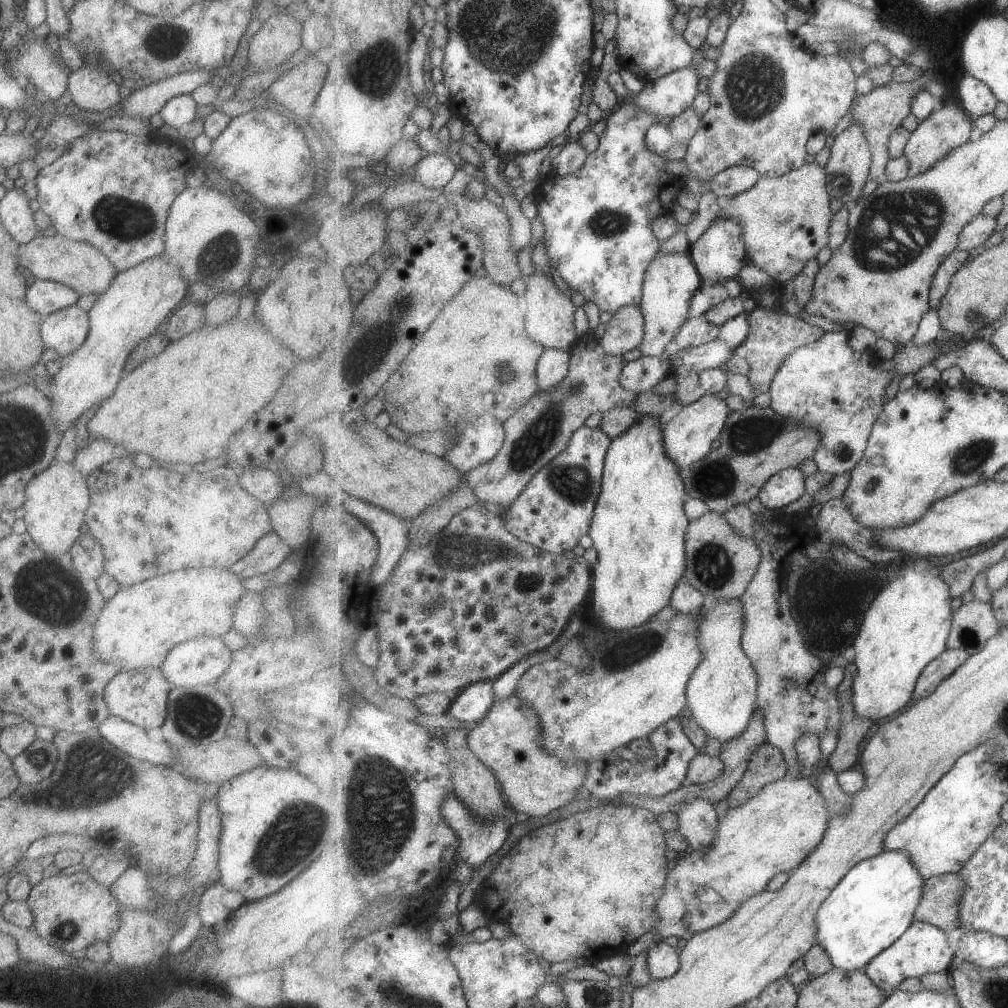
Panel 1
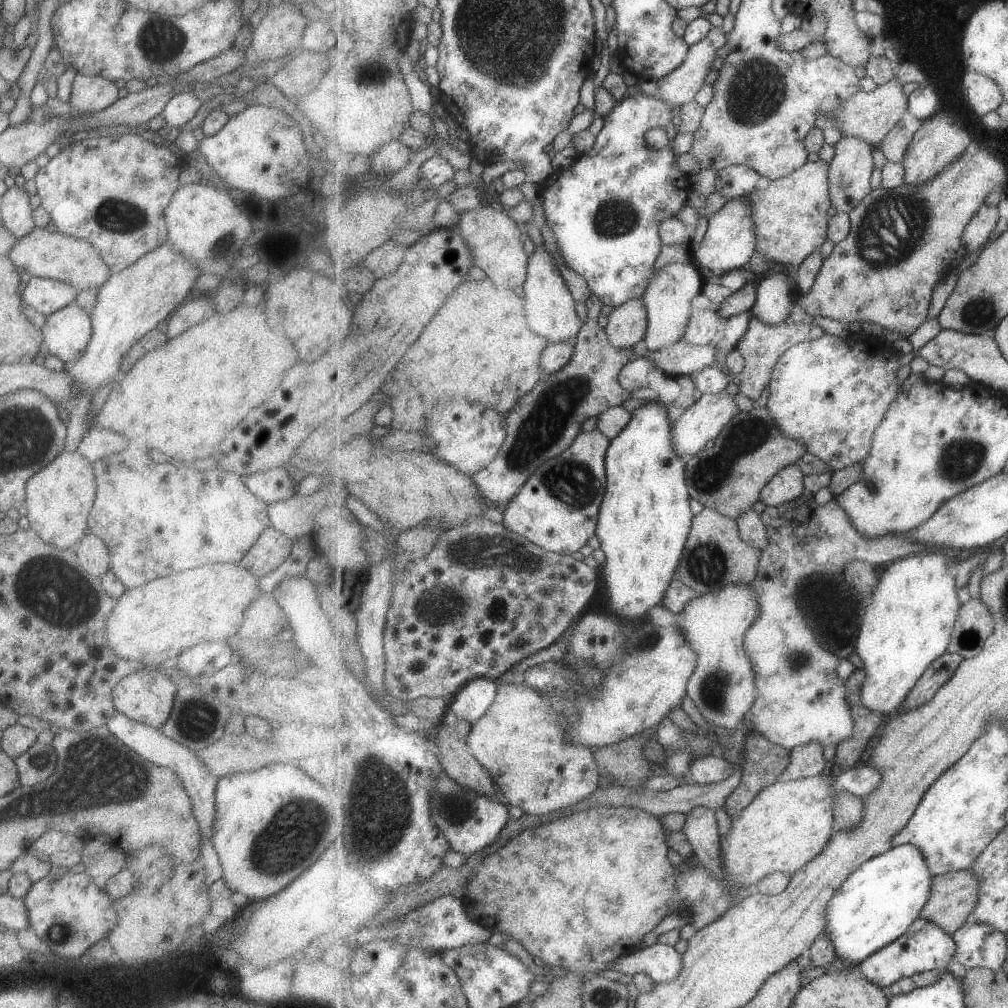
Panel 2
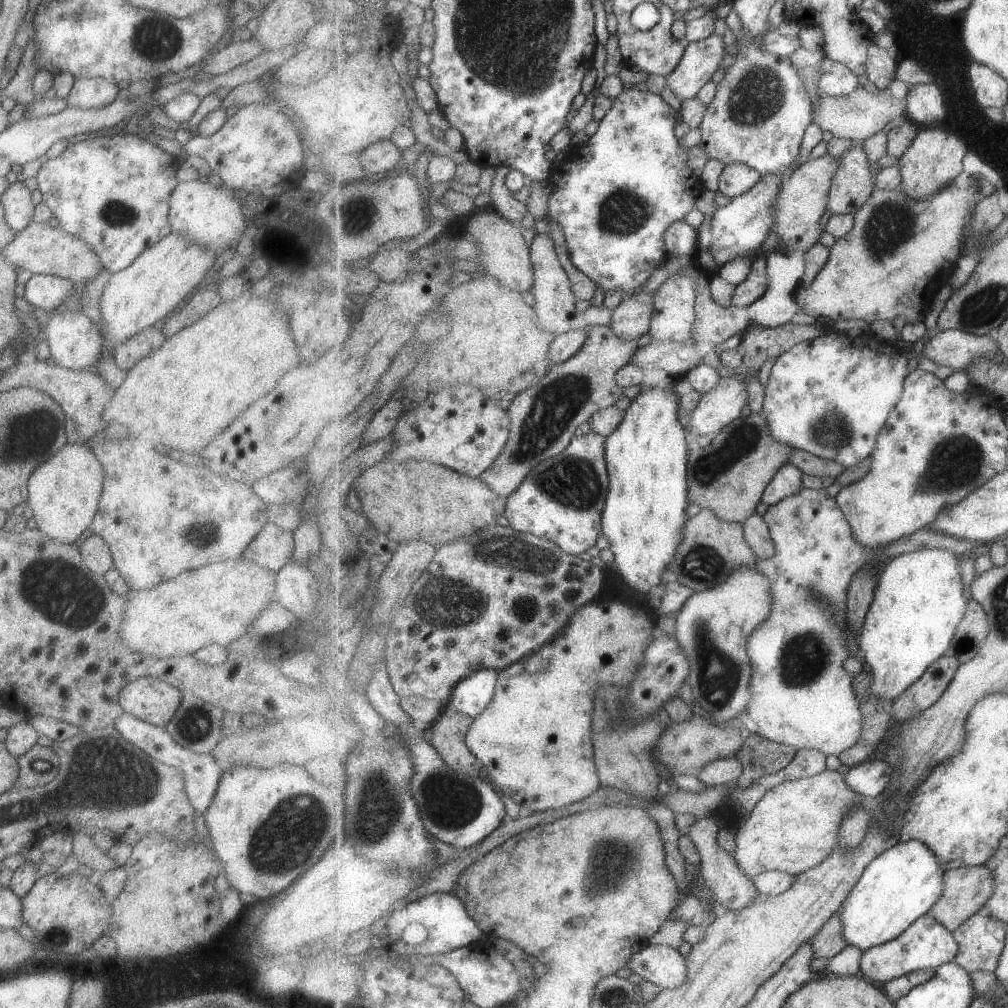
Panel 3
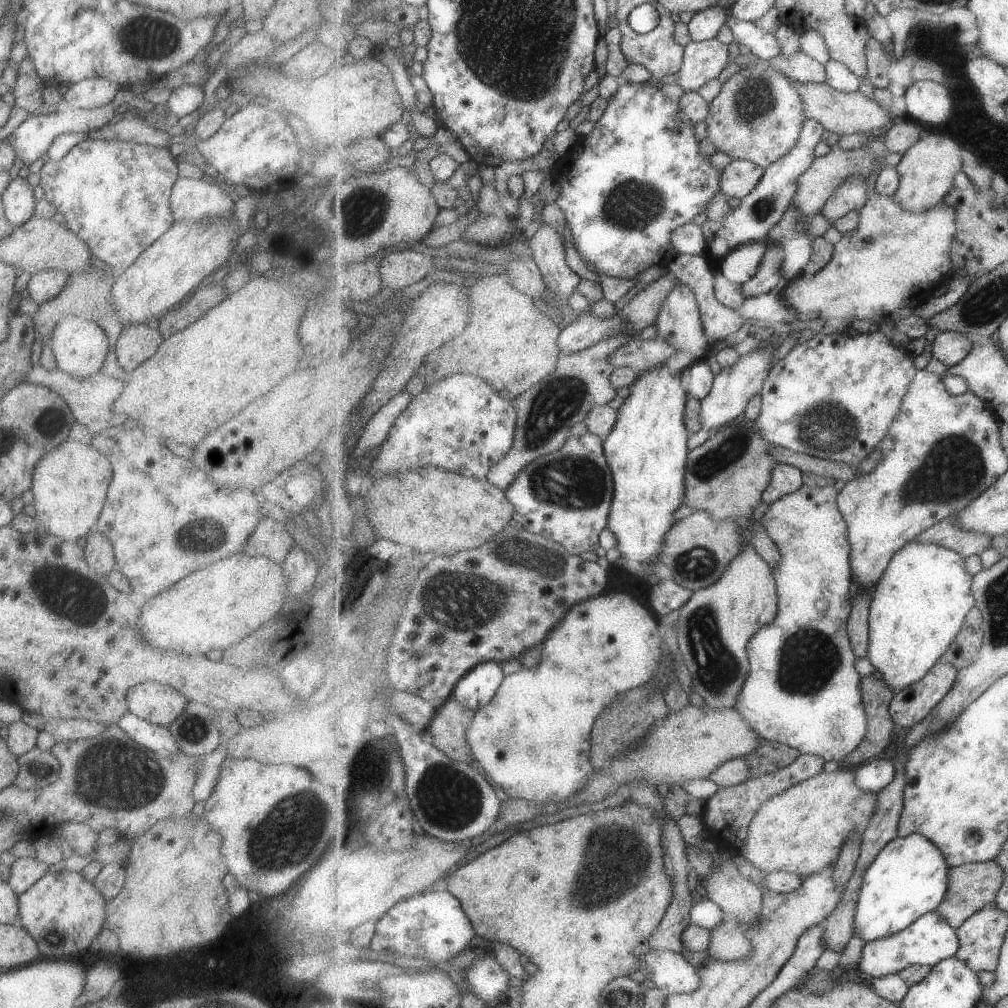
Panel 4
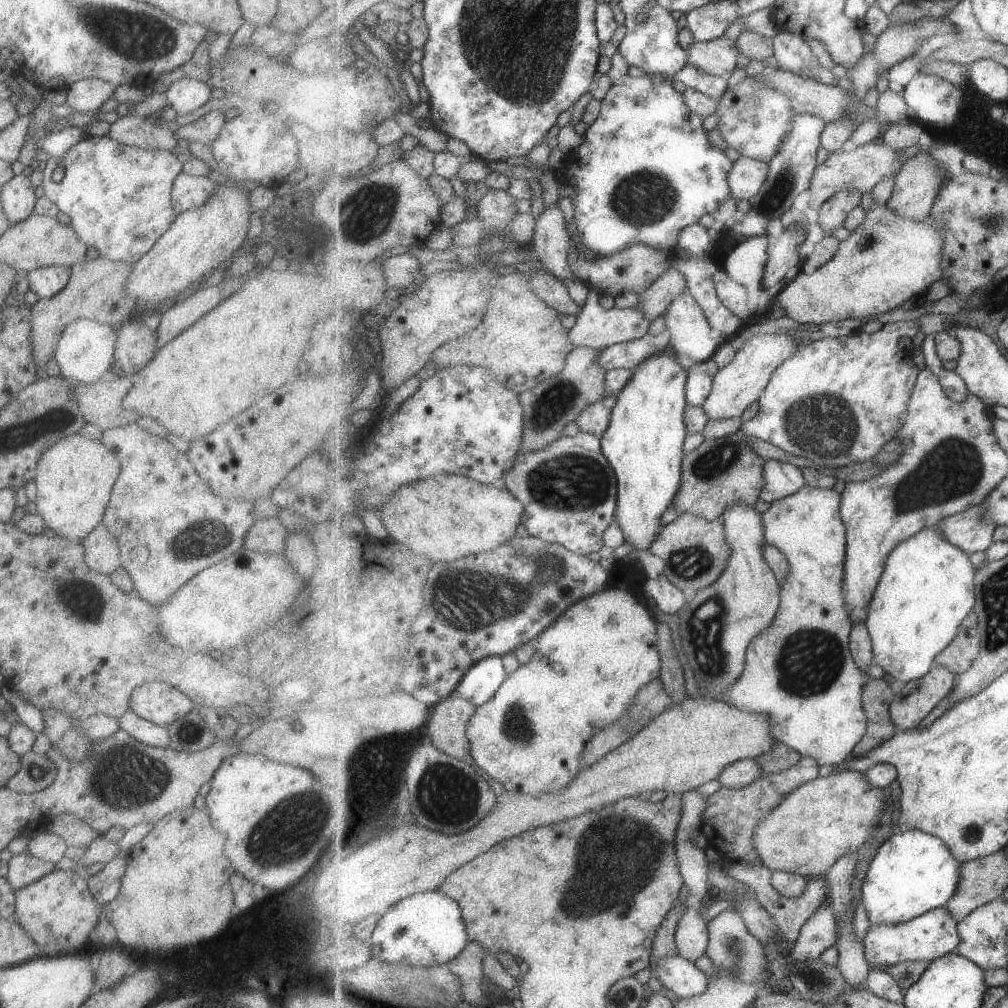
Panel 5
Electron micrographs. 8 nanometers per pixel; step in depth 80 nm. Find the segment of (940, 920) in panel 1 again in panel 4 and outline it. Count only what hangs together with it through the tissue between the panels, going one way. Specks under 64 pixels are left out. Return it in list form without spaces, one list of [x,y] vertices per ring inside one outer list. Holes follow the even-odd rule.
[[[995,860],[953,867],[949,874],[949,893],[947,898],[945,898],[944,902],[941,902],[935,912],[941,914],[957,930],[979,910],[995,903],[1001,884],[1003,884],[1003,870],[1001,870],[1001,866]]]

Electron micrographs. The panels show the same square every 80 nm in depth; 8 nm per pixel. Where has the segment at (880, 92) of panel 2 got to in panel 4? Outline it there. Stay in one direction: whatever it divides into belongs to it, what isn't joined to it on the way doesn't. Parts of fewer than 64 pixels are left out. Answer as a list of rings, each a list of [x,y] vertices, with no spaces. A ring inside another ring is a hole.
[[[793,80],[793,84],[797,86],[799,94],[803,96],[806,119],[819,122],[826,131],[835,132],[837,135],[875,135],[893,118],[889,116],[887,108],[883,104],[879,104],[879,100],[874,100],[871,96],[864,96],[859,90],[845,93],[831,88],[827,83],[801,84],[801,82]]]

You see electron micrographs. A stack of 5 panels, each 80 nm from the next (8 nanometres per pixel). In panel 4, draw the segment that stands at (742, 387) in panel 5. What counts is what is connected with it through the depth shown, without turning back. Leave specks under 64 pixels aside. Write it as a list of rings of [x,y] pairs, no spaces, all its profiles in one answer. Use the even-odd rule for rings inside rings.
[[[751,351],[742,355],[737,364],[734,364],[731,368],[723,369],[716,376],[711,393],[701,402],[699,420],[701,420],[703,430],[716,433],[733,420],[737,420],[737,416],[746,413],[749,402],[752,402],[753,396],[757,396],[759,392],[762,392],[765,380],[773,368],[773,351]]]

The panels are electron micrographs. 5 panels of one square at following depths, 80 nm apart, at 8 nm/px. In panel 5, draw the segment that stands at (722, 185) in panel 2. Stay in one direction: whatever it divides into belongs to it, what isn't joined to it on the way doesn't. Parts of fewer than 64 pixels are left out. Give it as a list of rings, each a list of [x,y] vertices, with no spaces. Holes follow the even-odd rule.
[[[751,157],[736,160],[728,178],[733,198],[750,201],[763,188],[769,171],[770,163]]]

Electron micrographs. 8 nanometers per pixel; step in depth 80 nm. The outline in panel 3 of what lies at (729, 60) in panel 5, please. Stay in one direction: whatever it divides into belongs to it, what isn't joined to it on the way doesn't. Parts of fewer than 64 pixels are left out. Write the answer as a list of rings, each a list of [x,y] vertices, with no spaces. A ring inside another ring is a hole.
[[[711,34],[709,38],[686,45],[686,52],[679,67],[666,78],[666,85],[681,100],[698,97],[705,84],[719,70],[725,58],[723,36]]]

